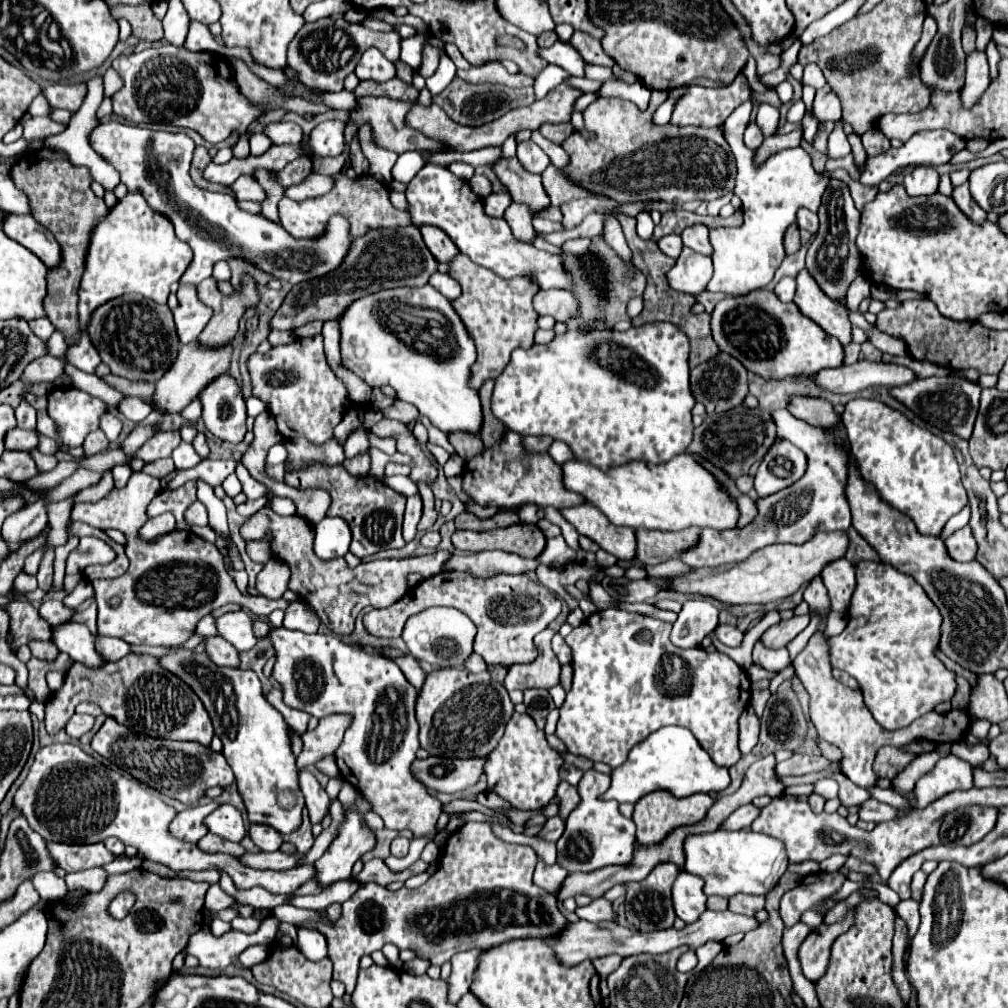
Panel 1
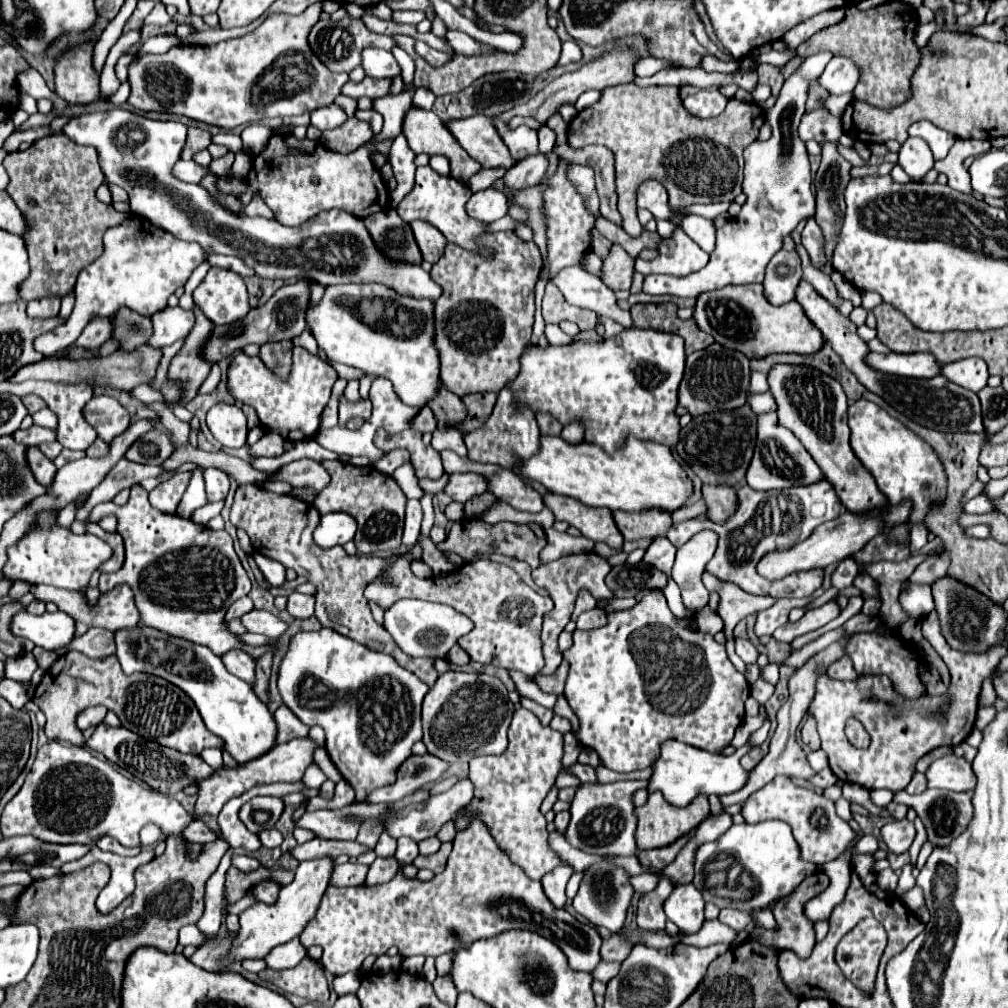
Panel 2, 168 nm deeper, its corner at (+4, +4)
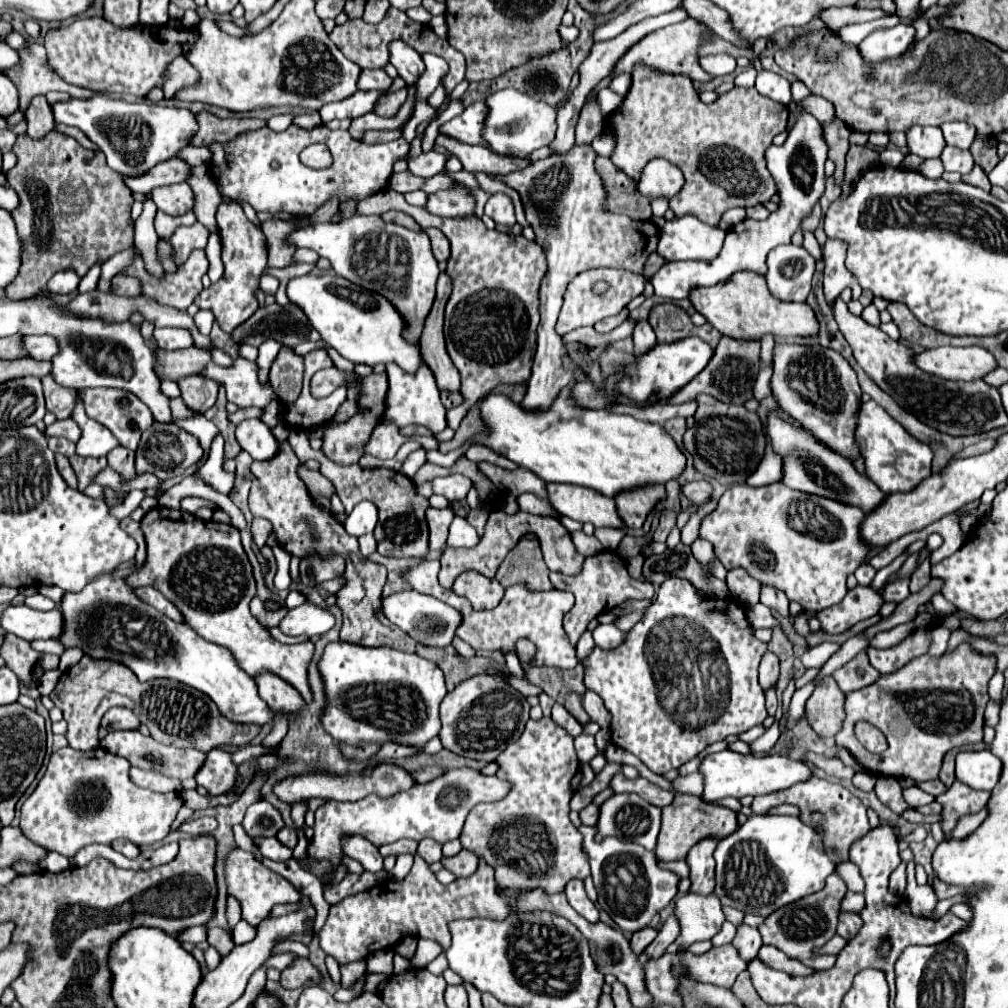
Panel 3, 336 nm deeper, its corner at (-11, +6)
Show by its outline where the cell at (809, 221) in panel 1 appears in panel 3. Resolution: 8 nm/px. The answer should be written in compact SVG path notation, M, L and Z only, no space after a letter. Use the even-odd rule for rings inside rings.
M829 239L825 243L823 287L825 287L825 299L827 299L829 307L835 303L835 299L847 287L853 291L855 299L859 299L859 295L861 295L859 281L855 281L855 277L845 267L845 249L847 249L847 245L839 239Z

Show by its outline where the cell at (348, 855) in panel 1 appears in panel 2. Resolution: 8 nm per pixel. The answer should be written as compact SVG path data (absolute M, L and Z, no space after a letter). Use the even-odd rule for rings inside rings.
M332 857L302 861L296 869L294 881L280 889L280 897L274 905L264 907L264 903L256 903L256 905L248 907L246 911L242 911L240 913L240 931L238 931L238 937L234 939L234 951L232 951L230 959L242 961L242 959L266 957L266 953L272 947L282 945L282 943L290 941L292 937L300 935L304 925L314 917L318 903L320 903L320 897L330 887L332 871L334 871L334 859Z

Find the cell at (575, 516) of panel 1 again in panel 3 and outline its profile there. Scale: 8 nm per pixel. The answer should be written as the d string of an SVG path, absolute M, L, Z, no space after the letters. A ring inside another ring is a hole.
M549 483L547 497L553 509L575 521L591 521L595 527L625 527L615 511L615 499L587 491L587 487L571 487L567 483Z

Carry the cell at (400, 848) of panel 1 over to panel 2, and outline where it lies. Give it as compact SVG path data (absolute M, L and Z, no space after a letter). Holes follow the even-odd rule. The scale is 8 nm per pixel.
M400 837L398 839L398 847L396 847L396 859L406 865L406 863L412 863L418 855L418 845L416 841L408 839L408 837Z

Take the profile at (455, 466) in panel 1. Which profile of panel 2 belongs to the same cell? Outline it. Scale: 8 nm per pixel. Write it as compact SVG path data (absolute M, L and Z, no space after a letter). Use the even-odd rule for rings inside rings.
M444 473L438 481L430 481L429 479L419 479L420 488L424 492L437 494L443 491L449 481L449 474Z

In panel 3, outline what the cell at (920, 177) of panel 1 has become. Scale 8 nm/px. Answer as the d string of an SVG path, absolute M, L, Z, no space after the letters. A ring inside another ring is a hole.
M915 125L907 131L907 147L911 153L923 157L923 159L931 159L931 157L939 157L943 147L945 147L945 139L939 127L921 127Z

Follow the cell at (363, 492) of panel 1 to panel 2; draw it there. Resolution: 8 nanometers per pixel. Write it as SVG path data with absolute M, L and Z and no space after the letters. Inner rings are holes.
M322 461L324 469L330 473L332 481L324 491L314 499L314 507L324 515L330 511L342 511L356 519L358 531L354 537L356 549L362 555L370 555L376 551L392 551L400 547L402 527L404 527L404 505L406 495L396 485L396 481L374 467L356 467L342 461Z

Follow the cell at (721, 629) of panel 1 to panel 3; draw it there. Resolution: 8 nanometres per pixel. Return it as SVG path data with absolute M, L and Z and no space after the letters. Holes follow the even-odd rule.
M767 651L759 665L759 683L767 691L767 689L775 687L777 679L779 679L779 659L777 659L777 655Z

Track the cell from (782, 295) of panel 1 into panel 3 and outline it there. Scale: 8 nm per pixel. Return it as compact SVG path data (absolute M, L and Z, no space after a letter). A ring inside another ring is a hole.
M793 243L779 245L767 255L767 285L781 301L805 301L811 291L815 259Z

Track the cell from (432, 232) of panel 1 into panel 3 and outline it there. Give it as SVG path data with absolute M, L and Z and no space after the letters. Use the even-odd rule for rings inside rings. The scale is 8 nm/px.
M435 227L427 229L427 235L431 239L431 247L433 247L435 259L437 261L447 261L449 259L449 241L447 241L447 237Z

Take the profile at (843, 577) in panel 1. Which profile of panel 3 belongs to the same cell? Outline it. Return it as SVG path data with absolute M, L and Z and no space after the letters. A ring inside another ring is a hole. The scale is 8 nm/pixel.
M865 563L865 565L861 565L861 567L855 571L855 577L857 577L859 585L869 585L869 583L873 581L875 573L877 573L877 571L875 571L869 563Z

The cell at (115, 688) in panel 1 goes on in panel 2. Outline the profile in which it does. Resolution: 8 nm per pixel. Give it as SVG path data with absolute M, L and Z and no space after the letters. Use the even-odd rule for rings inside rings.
M80 651L64 653L52 669L46 671L44 679L34 691L34 703L44 711L46 725L44 733L48 739L62 739L81 746L85 740L74 723L78 711L90 705L104 705L112 709L126 729L132 729L136 735L156 741L164 747L180 749L182 753L200 753L206 747L222 747L220 737L210 733L194 705L194 701L170 681L164 681L150 673L132 673L126 675L120 669L116 657L90 659Z

